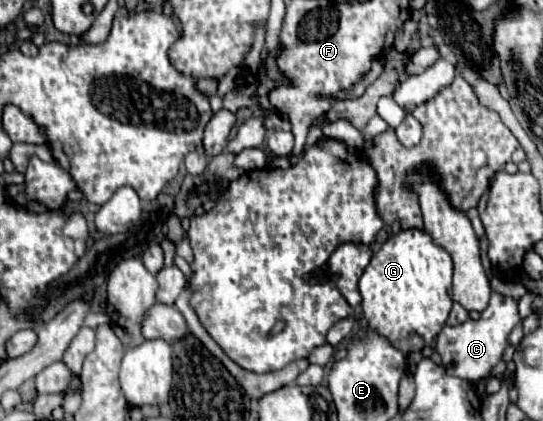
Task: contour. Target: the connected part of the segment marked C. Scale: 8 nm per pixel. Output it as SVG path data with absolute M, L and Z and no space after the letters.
M493 292L489 306L481 314L479 320L467 320L459 326L445 326L441 330L441 334L437 336L435 350L441 354L447 374L463 378L467 382L475 382L475 380L487 376L489 370L501 360L501 354L507 348L507 338L509 338L511 330L521 322L517 304L519 304L519 300Z

